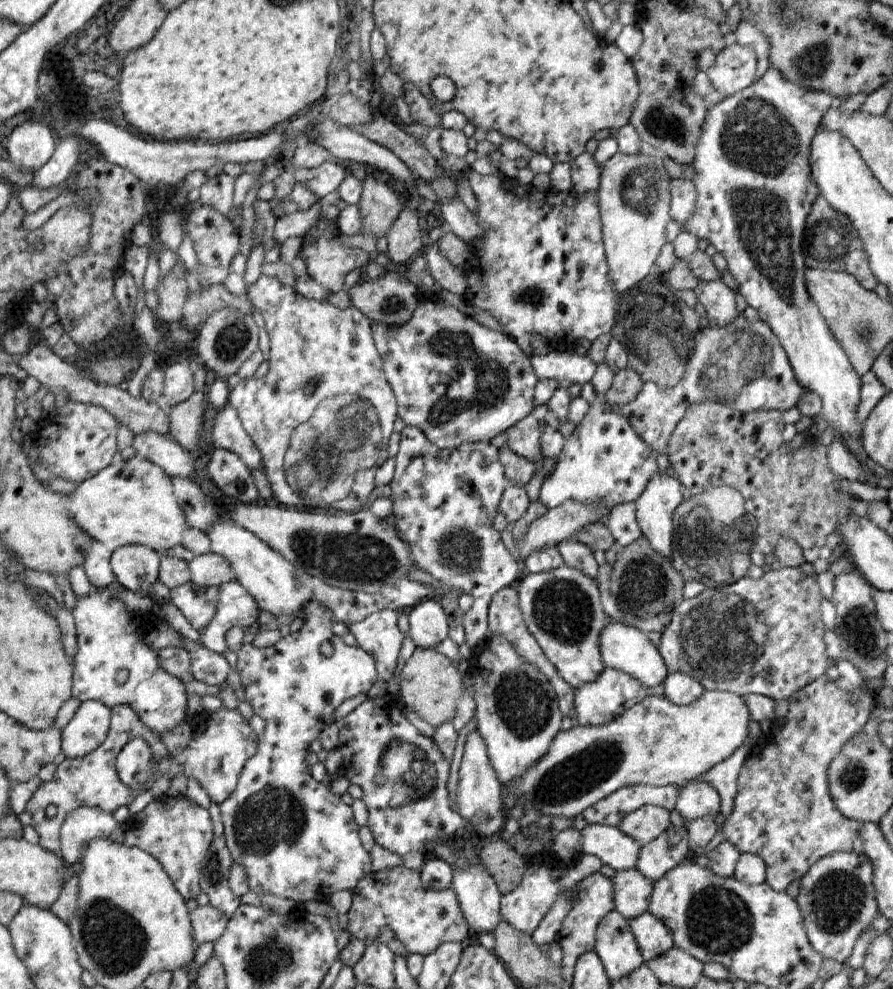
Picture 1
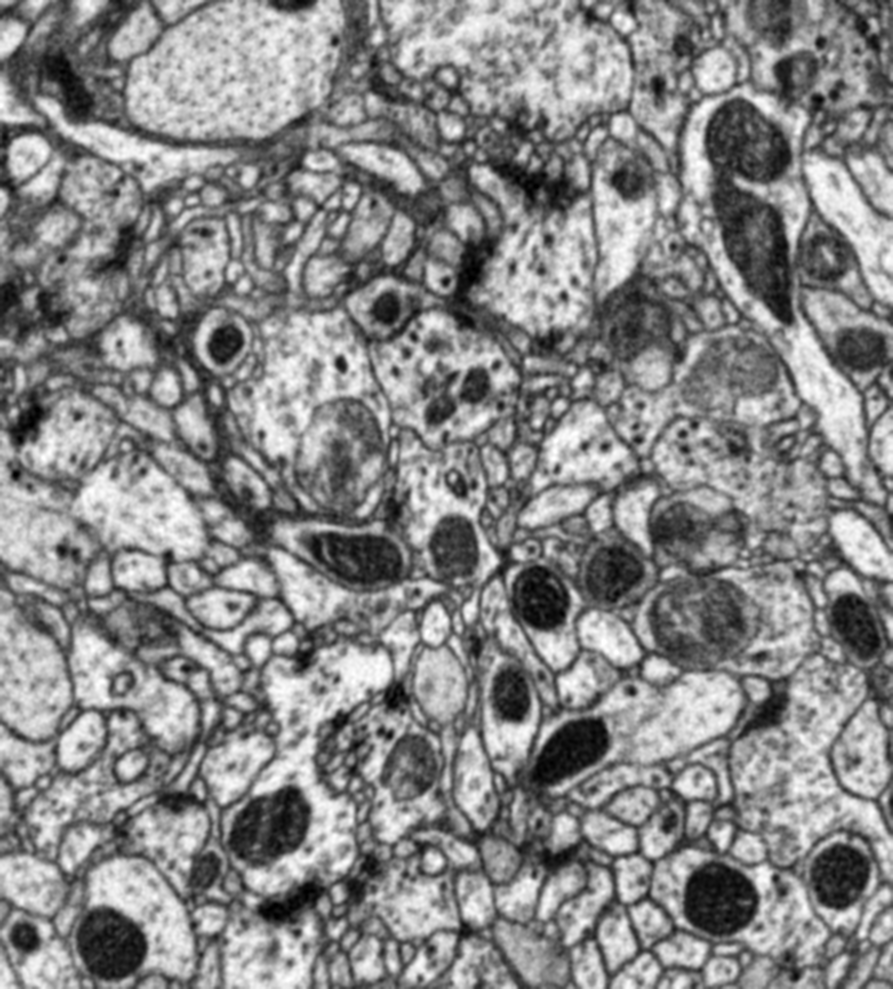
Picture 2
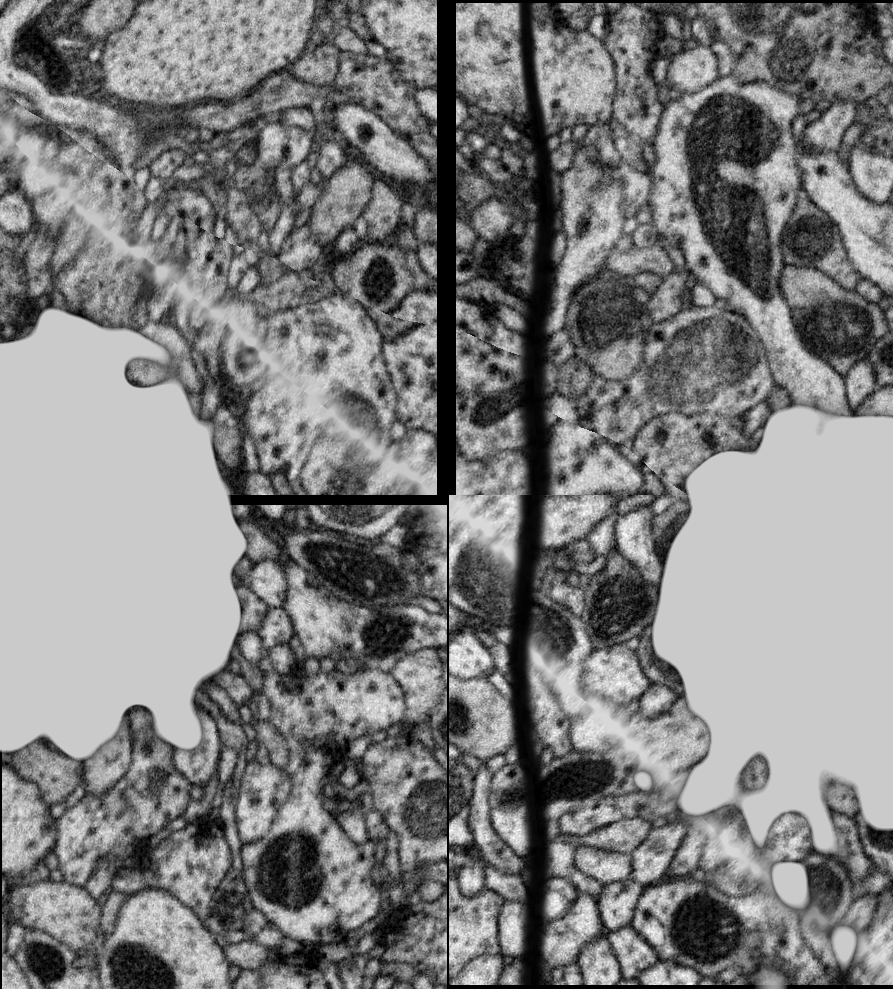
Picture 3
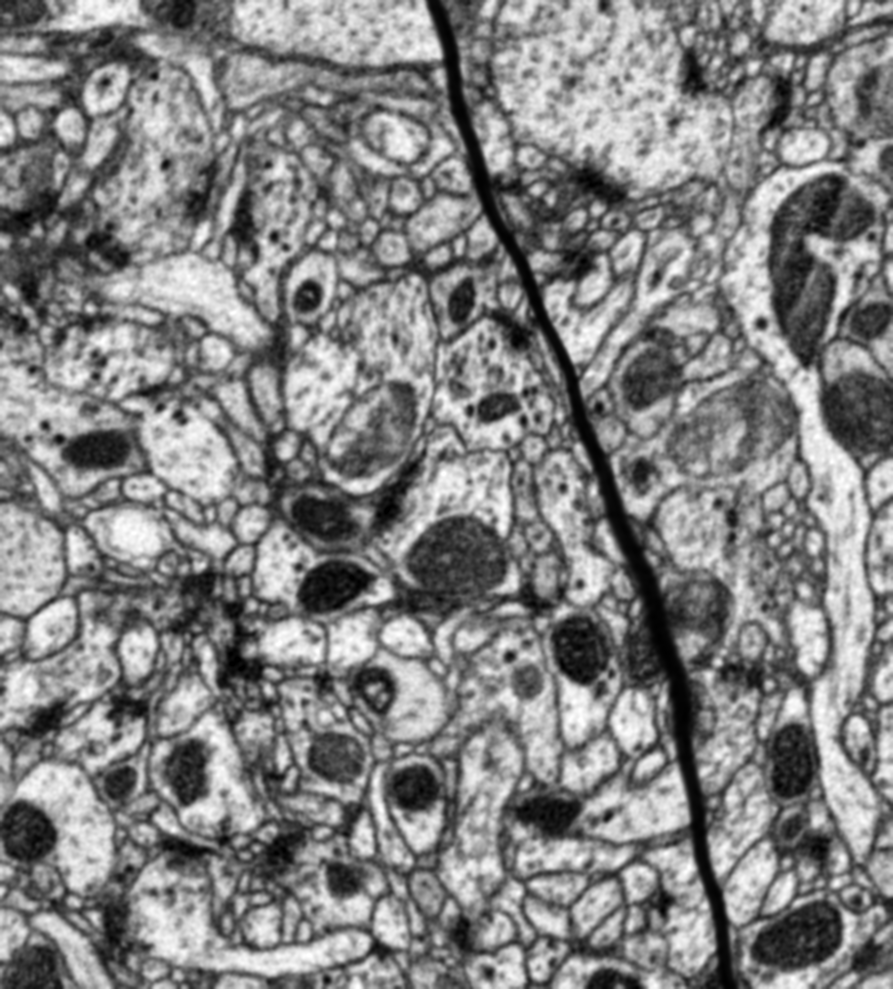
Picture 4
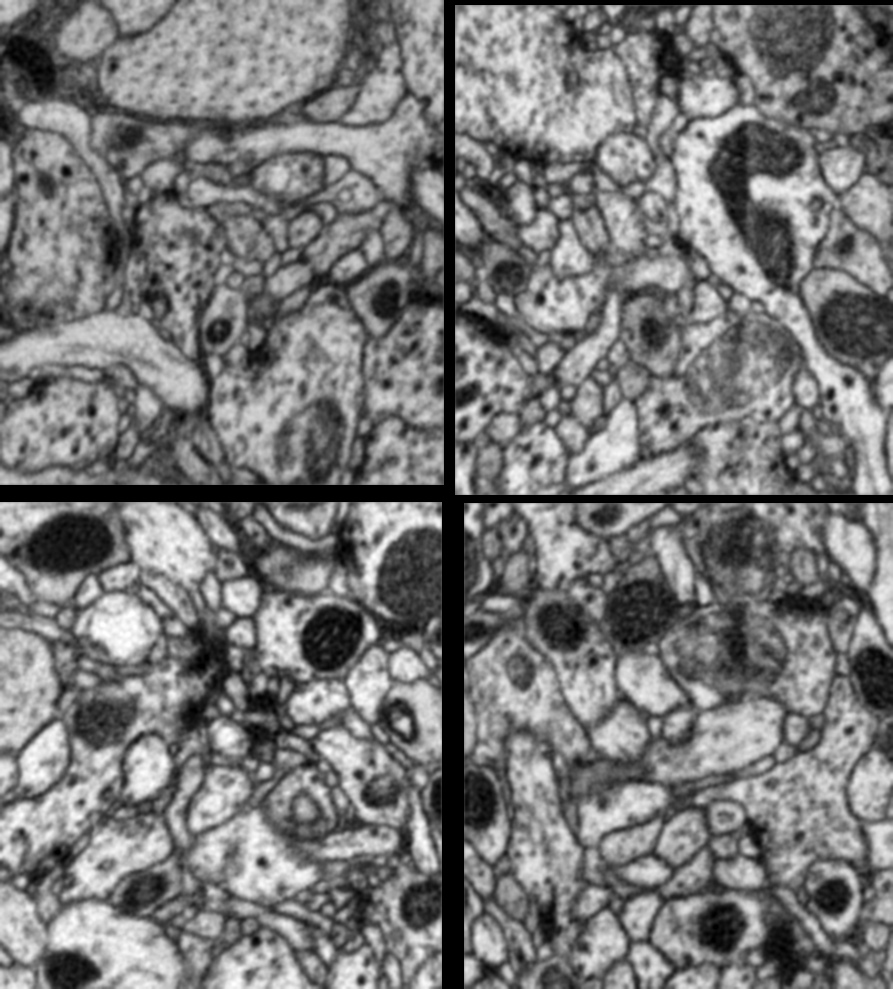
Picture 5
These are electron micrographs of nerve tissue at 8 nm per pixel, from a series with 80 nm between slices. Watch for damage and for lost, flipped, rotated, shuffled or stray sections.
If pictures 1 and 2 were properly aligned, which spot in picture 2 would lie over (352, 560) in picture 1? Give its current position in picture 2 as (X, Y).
(375, 565)

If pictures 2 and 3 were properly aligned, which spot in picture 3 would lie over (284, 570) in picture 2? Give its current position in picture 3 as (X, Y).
(285, 578)

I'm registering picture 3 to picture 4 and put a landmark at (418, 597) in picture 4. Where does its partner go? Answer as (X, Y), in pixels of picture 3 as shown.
(466, 620)

